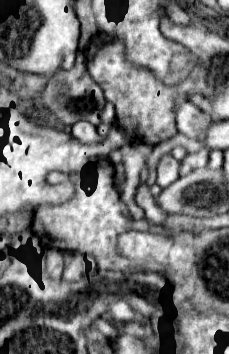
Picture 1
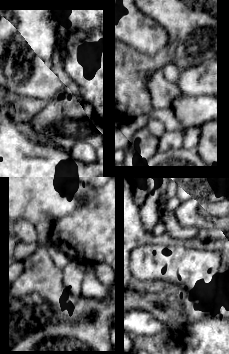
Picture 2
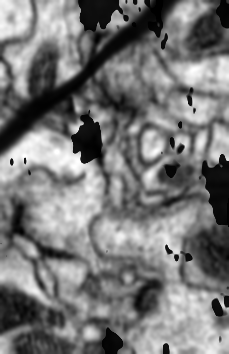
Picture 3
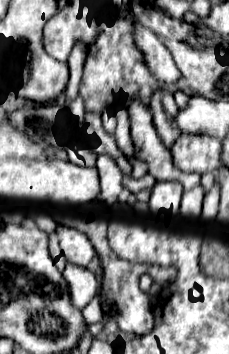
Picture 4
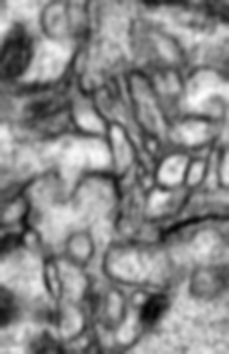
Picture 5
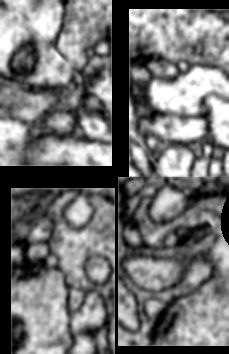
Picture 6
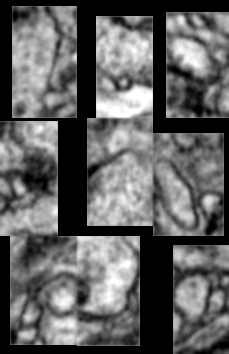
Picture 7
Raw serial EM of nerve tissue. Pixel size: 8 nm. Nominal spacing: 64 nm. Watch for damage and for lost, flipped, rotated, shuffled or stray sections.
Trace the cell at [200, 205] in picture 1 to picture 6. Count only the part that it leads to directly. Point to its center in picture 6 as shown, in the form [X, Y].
[169, 203]

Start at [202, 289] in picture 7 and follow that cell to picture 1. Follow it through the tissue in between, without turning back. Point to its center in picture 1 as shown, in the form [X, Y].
[167, 172]

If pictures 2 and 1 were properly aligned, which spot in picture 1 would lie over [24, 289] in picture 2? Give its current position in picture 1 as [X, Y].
[4, 280]

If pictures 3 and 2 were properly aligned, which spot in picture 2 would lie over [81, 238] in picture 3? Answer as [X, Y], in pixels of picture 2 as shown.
[107, 246]

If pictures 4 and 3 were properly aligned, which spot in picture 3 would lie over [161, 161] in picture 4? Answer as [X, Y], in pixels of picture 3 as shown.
[147, 110]

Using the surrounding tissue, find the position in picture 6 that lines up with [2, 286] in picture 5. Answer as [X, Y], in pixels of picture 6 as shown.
[23, 312]

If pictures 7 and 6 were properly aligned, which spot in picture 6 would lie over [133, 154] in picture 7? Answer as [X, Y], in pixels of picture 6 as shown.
[213, 286]

